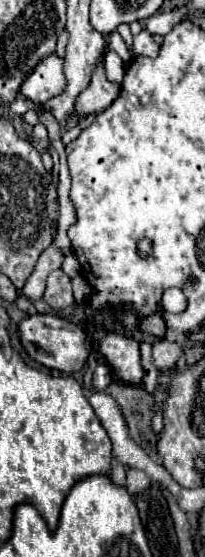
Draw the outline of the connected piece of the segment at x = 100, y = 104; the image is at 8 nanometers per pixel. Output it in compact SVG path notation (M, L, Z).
M99 59L97 69L95 69L93 79L91 79L91 85L77 97L75 113L79 117L85 117L93 111L103 111L117 99L117 95L119 95L119 85L107 81L103 59Z

